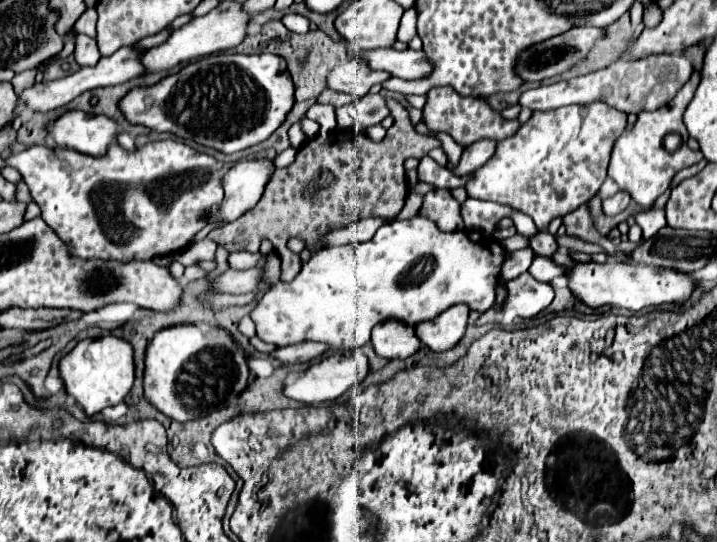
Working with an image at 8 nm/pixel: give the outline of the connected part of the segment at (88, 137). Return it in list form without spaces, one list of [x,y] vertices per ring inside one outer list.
[[[70,110],[58,120],[46,124],[48,136],[58,146],[74,148],[90,156],[102,156],[110,142],[116,140],[118,126],[106,116],[86,114],[82,110]]]

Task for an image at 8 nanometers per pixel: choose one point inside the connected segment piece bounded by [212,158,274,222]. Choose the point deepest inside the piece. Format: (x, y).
(244, 183)

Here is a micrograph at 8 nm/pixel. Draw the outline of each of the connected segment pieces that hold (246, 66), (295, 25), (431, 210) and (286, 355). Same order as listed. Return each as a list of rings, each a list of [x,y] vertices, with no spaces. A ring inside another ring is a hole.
[[[218,54],[186,64],[178,74],[170,74],[154,86],[132,88],[120,102],[124,118],[130,124],[142,124],[156,132],[172,132],[180,138],[194,140],[202,146],[232,154],[264,142],[284,120],[294,104],[294,84],[286,60],[278,54]]]
[[[286,14],[286,16],[282,18],[282,24],[284,24],[290,32],[304,34],[304,32],[308,32],[308,24],[310,24],[310,20],[304,18],[304,16],[300,16],[300,14]]]
[[[432,190],[424,196],[422,216],[430,216],[438,228],[446,232],[454,232],[458,228],[464,228],[462,216],[460,216],[460,204],[448,192],[448,190]]]
[[[302,342],[302,344],[292,344],[292,346],[276,348],[274,352],[270,352],[270,356],[278,358],[282,364],[302,364],[302,362],[310,362],[312,358],[324,354],[326,350],[328,350],[326,344]]]

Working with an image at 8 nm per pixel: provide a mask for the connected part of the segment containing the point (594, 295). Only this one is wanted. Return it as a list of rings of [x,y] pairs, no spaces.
[[[606,260],[604,264],[598,262],[576,262],[566,272],[568,288],[572,290],[574,298],[584,302],[590,308],[600,306],[620,306],[630,312],[638,312],[648,306],[660,304],[684,304],[696,288],[696,280],[676,270],[652,270],[644,264],[628,264],[628,262],[614,262]]]

